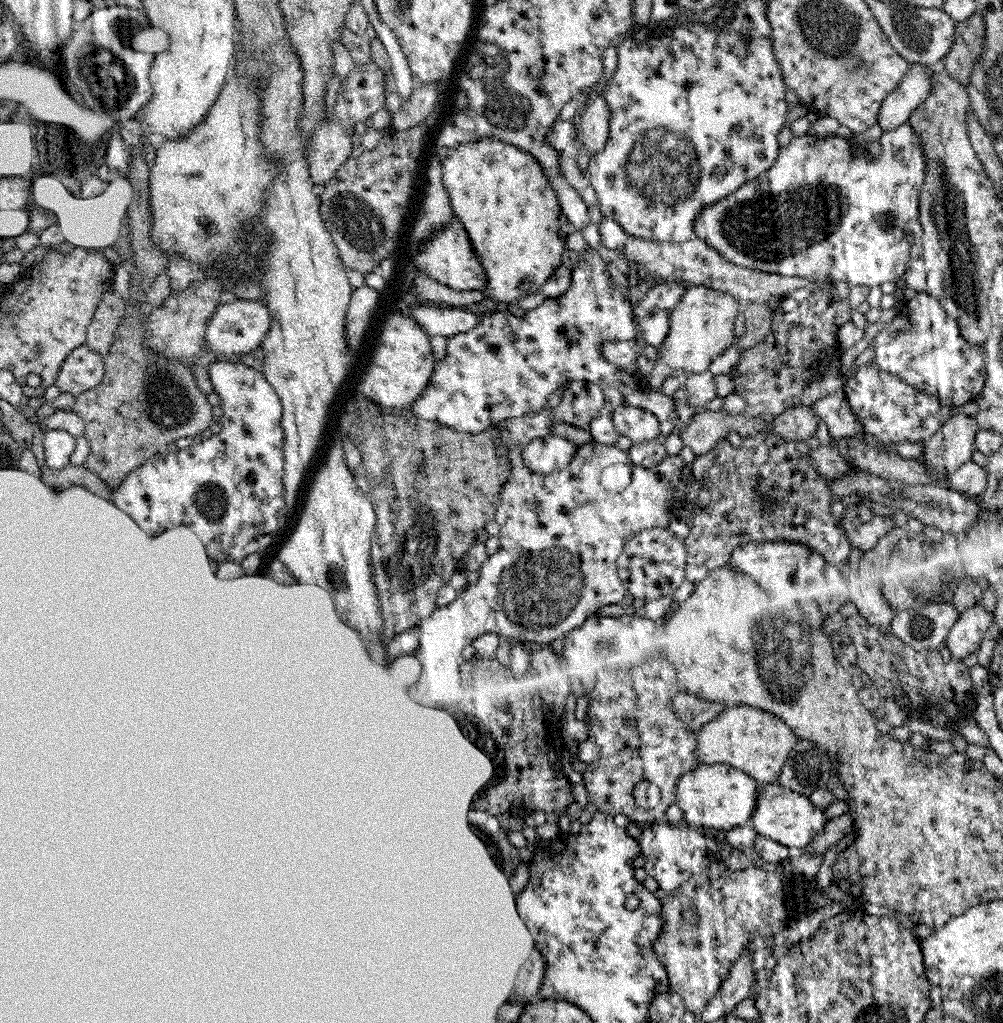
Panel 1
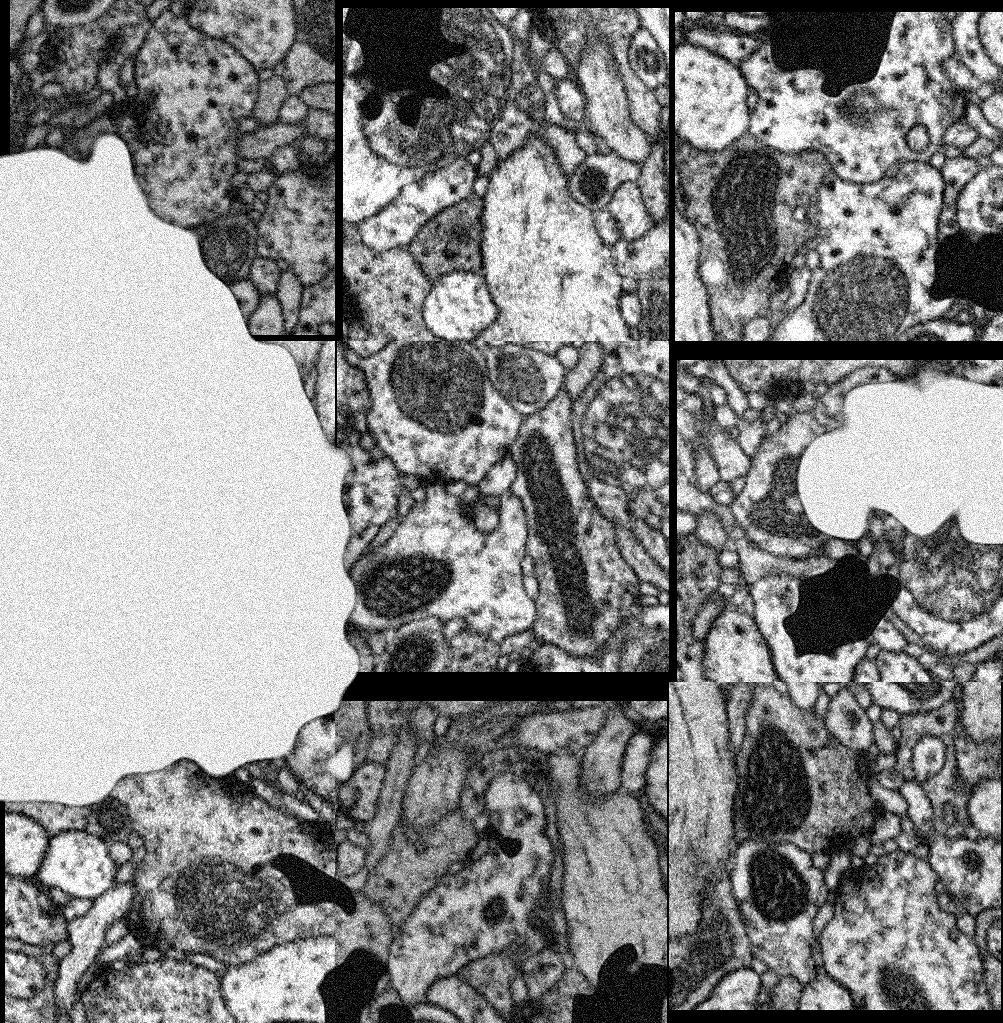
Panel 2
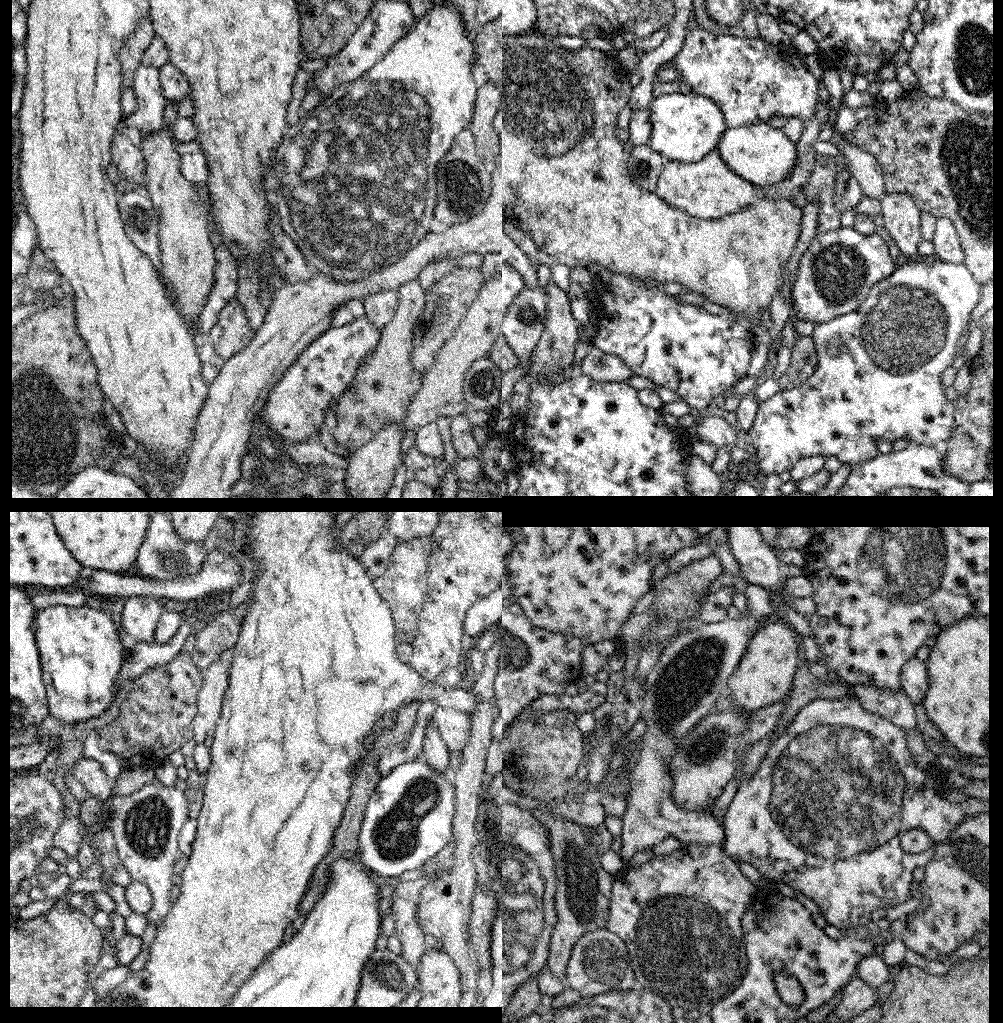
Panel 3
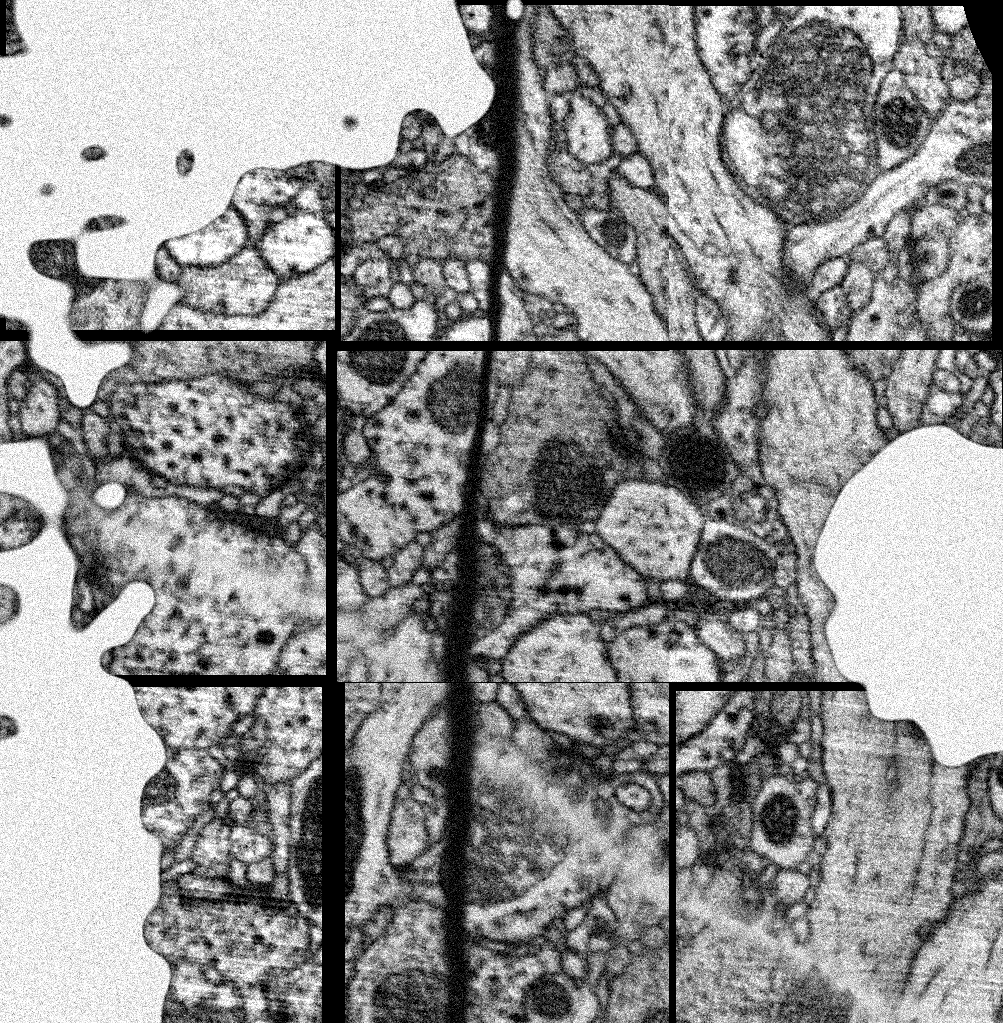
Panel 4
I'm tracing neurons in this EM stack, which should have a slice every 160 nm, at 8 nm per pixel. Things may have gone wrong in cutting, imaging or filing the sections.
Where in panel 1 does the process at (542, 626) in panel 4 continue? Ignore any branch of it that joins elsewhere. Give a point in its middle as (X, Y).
(502, 195)

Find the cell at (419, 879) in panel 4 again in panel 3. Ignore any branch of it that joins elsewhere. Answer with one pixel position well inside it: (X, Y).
(805, 687)

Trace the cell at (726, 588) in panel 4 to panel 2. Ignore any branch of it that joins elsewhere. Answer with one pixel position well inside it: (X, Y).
(639, 750)

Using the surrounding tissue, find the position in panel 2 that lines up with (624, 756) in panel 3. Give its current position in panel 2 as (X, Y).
(488, 582)

